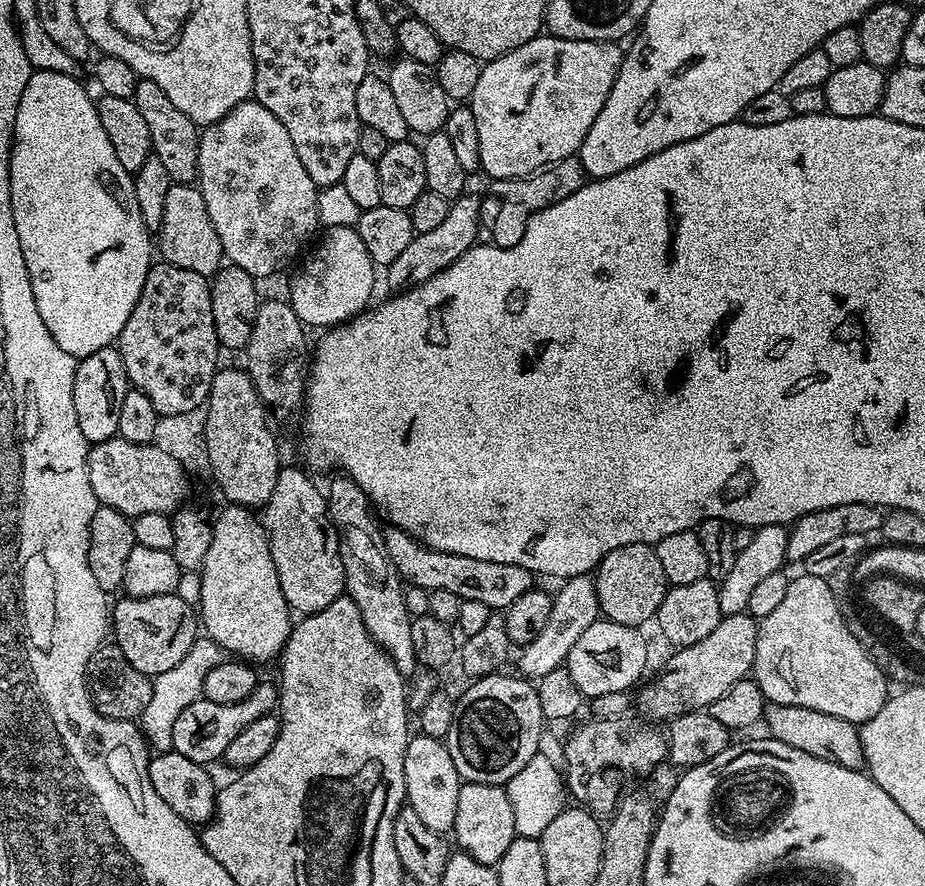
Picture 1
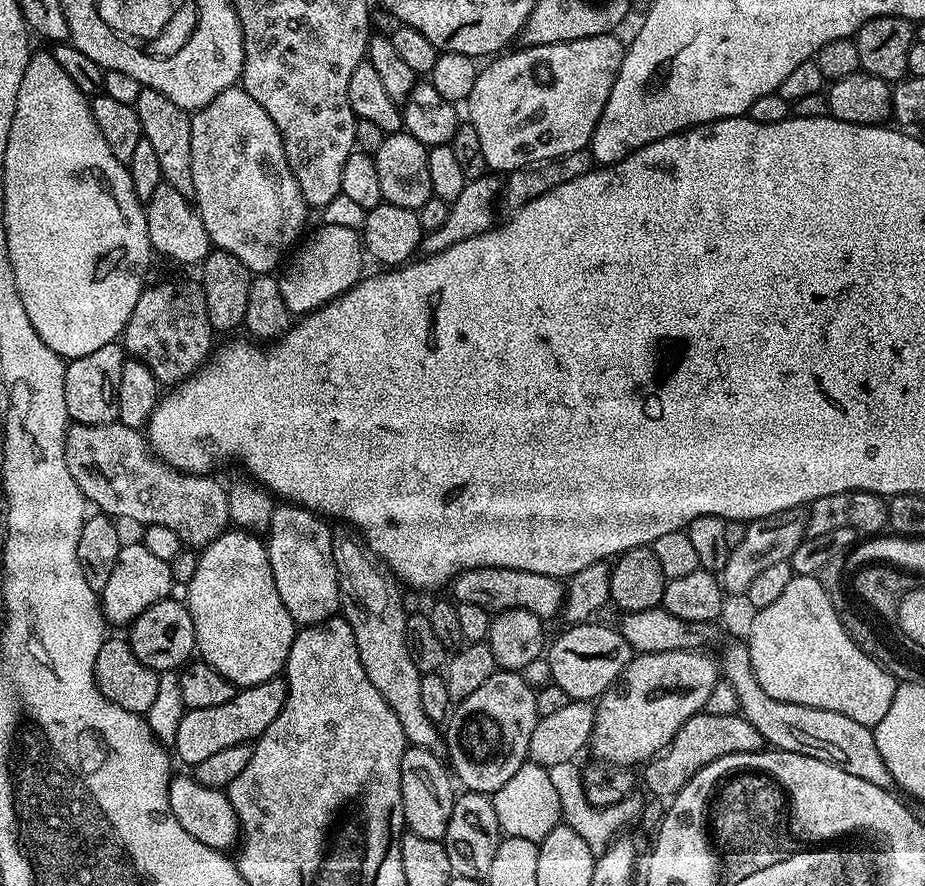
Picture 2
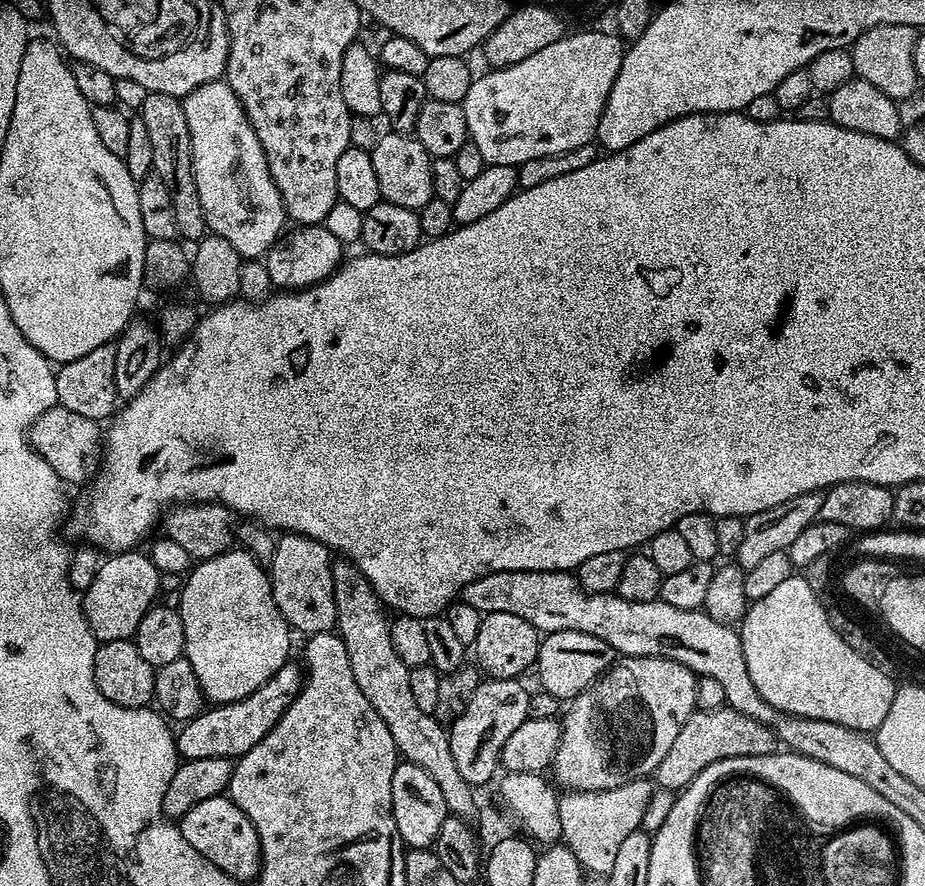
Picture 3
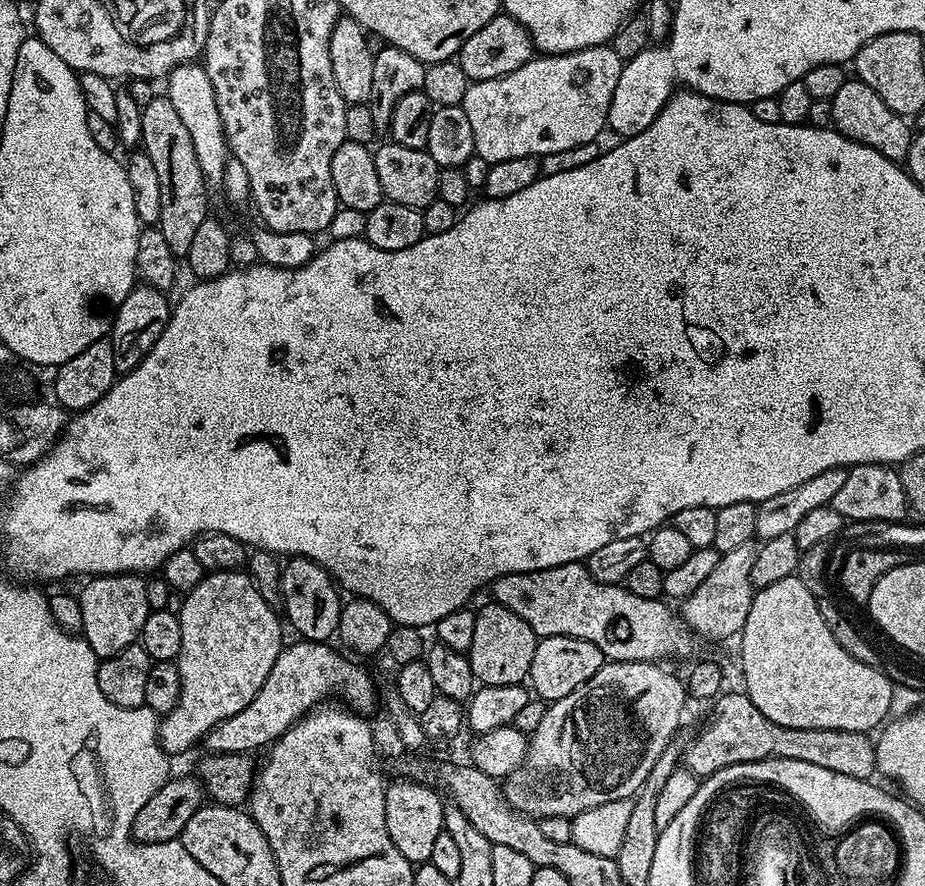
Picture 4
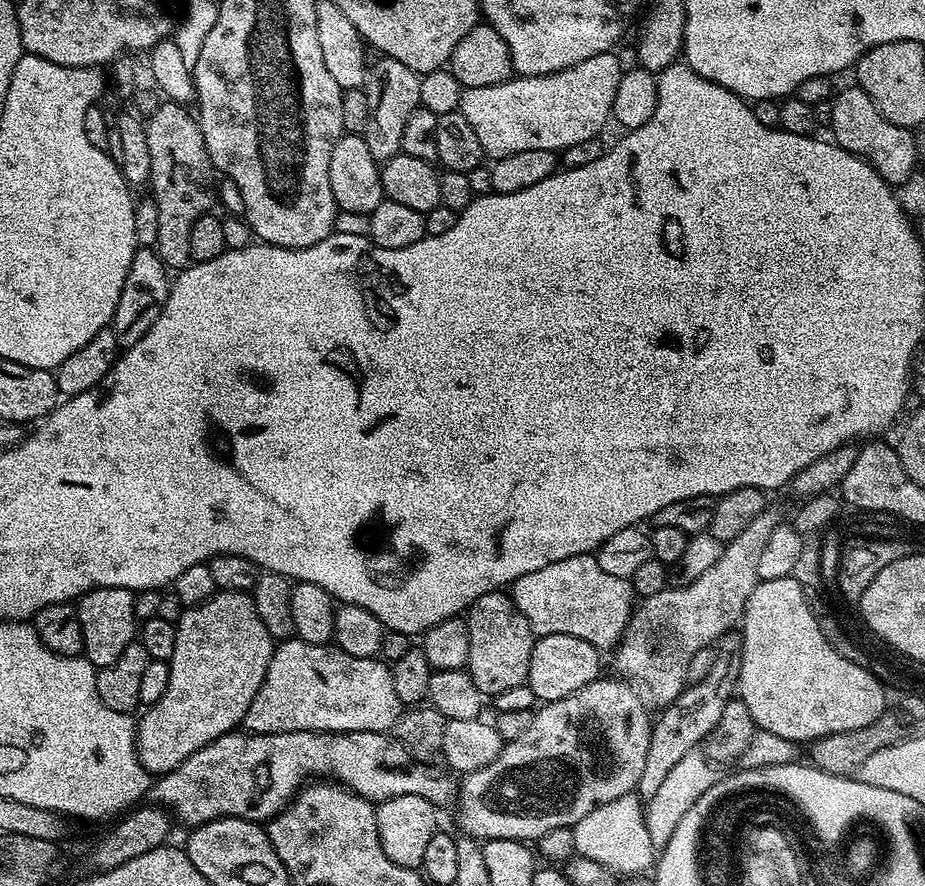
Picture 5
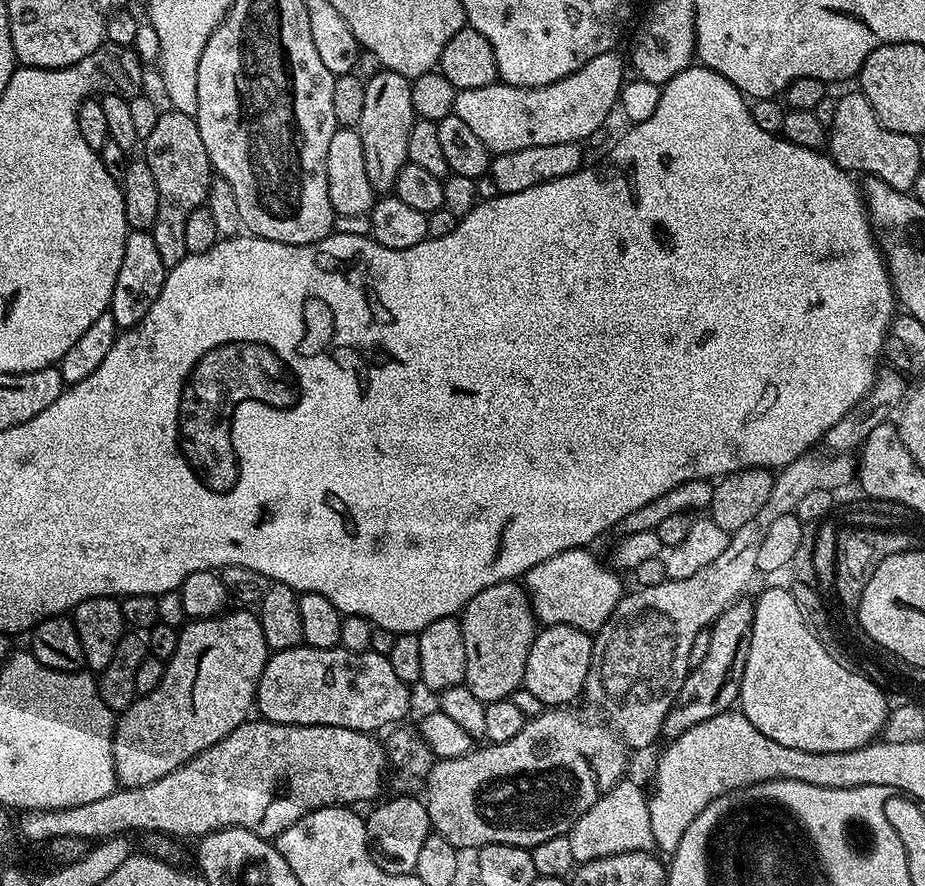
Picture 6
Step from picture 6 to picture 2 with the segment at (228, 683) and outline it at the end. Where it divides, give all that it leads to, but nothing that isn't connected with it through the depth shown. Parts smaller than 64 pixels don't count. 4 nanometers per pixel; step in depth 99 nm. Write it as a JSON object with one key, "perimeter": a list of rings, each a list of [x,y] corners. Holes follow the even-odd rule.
{"perimeter":[[[229,530],[214,538],[214,542],[210,542],[199,553],[198,570],[194,570],[194,578],[190,578],[186,592],[188,613],[194,622],[196,652],[203,663],[218,670],[218,674],[225,676],[237,689],[266,682],[285,671],[298,625],[290,618],[286,606],[282,606],[282,598],[278,598],[268,561],[268,549],[259,535]]]}

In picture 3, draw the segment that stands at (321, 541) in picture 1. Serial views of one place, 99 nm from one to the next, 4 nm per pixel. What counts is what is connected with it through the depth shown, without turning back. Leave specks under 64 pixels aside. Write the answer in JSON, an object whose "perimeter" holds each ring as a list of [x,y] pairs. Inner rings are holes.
{"perimeter":[[[284,532],[276,541],[270,561],[272,597],[289,629],[304,632],[305,637],[336,628],[333,559],[333,553],[325,544],[297,532]]]}

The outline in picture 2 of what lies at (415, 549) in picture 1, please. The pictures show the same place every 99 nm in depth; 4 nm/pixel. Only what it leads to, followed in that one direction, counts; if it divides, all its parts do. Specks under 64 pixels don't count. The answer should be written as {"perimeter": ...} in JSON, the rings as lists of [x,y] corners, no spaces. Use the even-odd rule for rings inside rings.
{"perimeter":[[[467,568],[451,581],[451,595],[459,602],[474,602],[493,614],[511,608],[530,610],[530,614],[549,618],[564,607],[565,585],[557,577],[534,574],[530,570],[510,570],[509,568]]]}

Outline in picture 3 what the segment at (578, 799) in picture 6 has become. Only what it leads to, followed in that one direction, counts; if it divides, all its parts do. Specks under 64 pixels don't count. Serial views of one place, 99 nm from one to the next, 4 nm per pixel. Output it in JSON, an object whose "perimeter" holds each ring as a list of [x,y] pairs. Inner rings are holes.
{"perimeter":[[[620,656],[586,691],[580,692],[567,705],[560,726],[560,745],[550,767],[551,779],[557,785],[560,783],[564,790],[601,792],[626,786],[631,780],[651,777],[674,746],[674,738],[683,724],[697,711],[697,679],[695,672],[670,658]]]}

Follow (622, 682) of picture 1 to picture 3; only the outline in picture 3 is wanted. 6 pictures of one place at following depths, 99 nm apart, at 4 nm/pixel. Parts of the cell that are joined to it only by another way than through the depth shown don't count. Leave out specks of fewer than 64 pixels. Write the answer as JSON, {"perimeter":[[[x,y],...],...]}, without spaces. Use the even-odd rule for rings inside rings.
{"perimeter":[[[562,630],[561,632],[549,632],[541,639],[538,658],[534,665],[534,672],[540,675],[539,687],[543,691],[554,694],[562,702],[571,702],[576,695],[587,688],[609,668],[614,662],[614,653],[602,638],[594,638],[594,634],[582,634],[578,630]]]}

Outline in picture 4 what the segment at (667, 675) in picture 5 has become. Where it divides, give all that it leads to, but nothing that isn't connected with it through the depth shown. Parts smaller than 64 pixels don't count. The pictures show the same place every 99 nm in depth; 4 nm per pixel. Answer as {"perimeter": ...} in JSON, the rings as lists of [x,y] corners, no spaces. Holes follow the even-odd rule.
{"perimeter":[[[752,544],[738,546],[738,550],[730,550],[721,555],[714,571],[682,602],[682,619],[697,637],[705,636],[708,640],[724,640],[727,636],[735,637],[743,632],[746,614],[750,614],[750,606],[754,589],[750,582],[750,570],[754,566],[756,548]]]}

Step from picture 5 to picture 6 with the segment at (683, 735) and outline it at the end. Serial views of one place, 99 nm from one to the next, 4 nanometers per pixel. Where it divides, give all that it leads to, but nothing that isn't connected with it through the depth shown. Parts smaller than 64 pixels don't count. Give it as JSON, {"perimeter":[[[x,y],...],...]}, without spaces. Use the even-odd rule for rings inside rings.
{"perimeter":[[[741,598],[712,623],[710,646],[706,649],[706,658],[702,658],[702,666],[689,671],[686,682],[682,682],[678,698],[666,714],[663,730],[665,737],[681,736],[683,732],[690,730],[690,726],[698,726],[698,722],[706,722],[706,718],[714,718],[714,714],[729,711],[739,701],[742,674],[746,670],[746,658],[750,654],[753,622],[753,601]]]}

